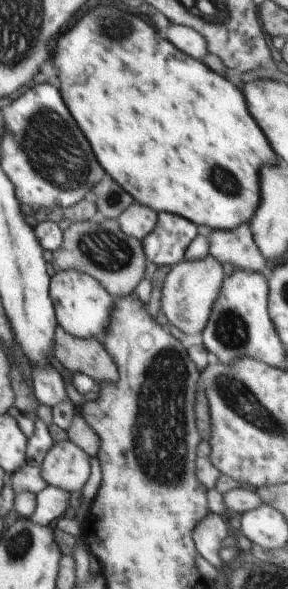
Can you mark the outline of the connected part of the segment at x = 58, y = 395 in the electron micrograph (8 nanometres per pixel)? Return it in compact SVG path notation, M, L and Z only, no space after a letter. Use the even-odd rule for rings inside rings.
M52 364L49 366L31 366L31 370L32 391L40 404L53 408L65 400L70 400L57 367Z

